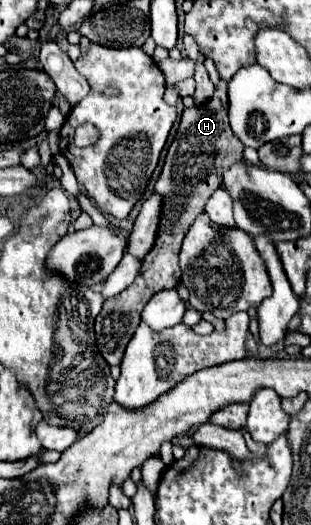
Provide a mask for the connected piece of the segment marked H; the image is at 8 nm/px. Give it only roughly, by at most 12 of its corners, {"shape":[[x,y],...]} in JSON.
{"shape":[[227,82],[185,108],[155,184],[161,220],[135,282],[103,304],[109,366],[153,294],[181,278],[191,222],[243,156]]}

